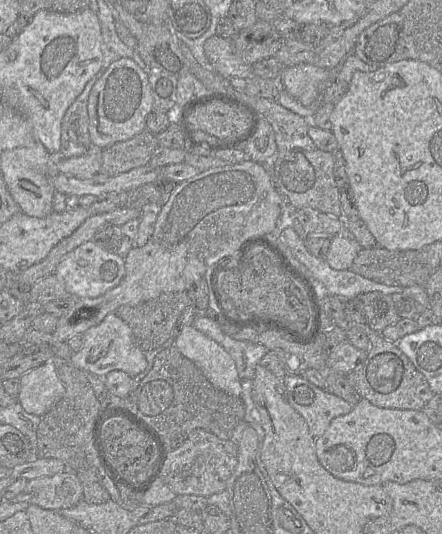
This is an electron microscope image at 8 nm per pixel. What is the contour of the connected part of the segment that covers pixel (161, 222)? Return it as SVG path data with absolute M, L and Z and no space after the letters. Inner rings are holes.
M245 160L208 169L176 184L158 208L154 231L147 243L142 247L134 246L124 258L125 276L121 282L99 297L75 298L72 307L59 318L53 332L54 337L60 341L68 341L75 335L83 335L122 305L136 305L164 293L186 292L194 281L201 279L206 279L208 283L220 265L236 257L251 241L257 238L277 239L280 216L281 196L266 164ZM88 310L93 311L92 316L84 314Z

